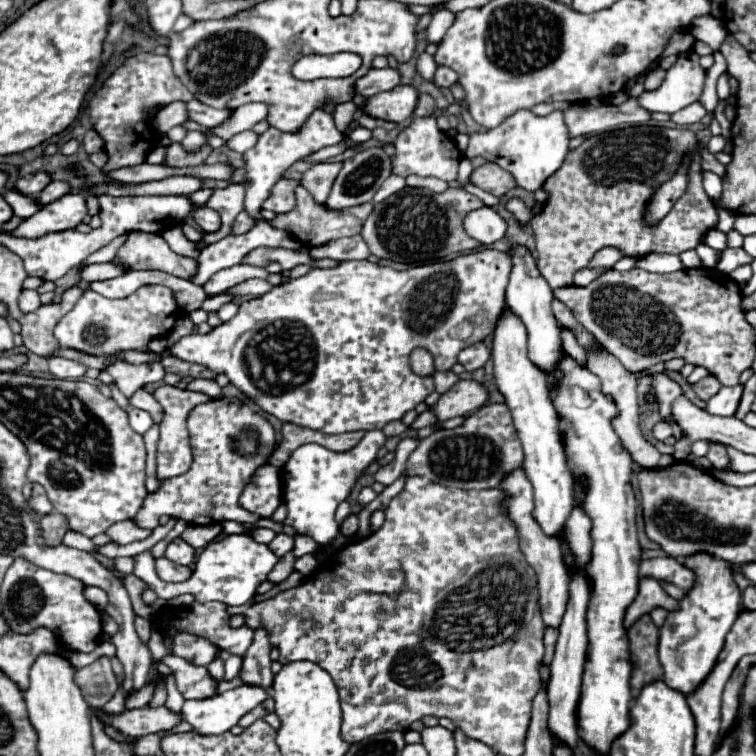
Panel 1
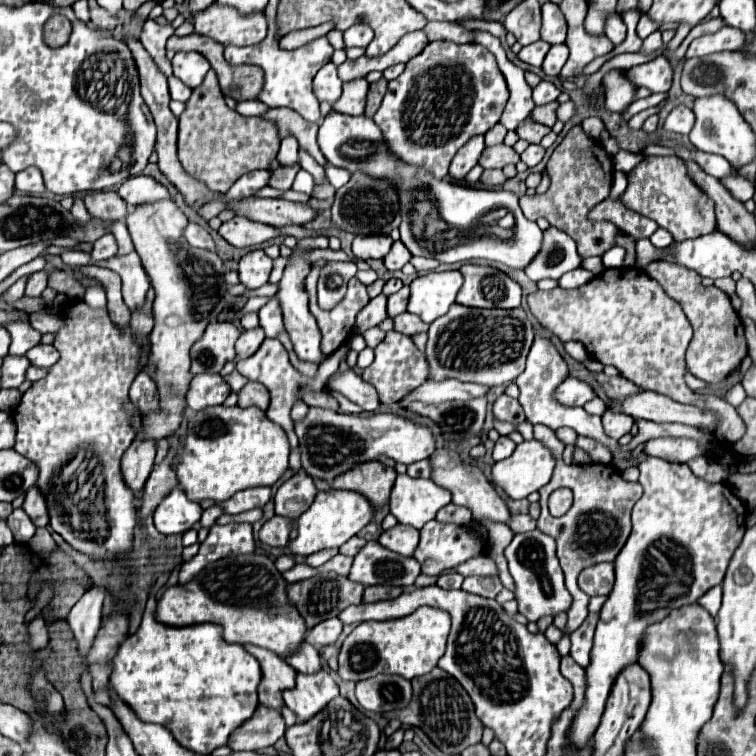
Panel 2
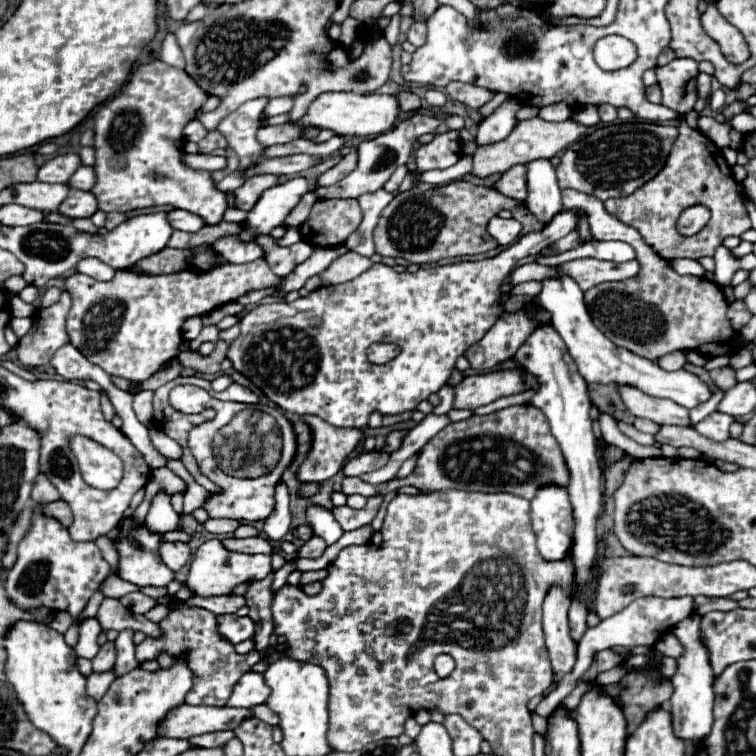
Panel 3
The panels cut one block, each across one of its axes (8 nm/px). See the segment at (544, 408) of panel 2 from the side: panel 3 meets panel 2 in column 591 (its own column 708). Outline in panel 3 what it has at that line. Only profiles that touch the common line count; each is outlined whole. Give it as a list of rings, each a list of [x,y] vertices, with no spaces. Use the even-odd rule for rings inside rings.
[[[712,412],[700,424],[696,424],[696,430],[710,440],[722,442],[722,440],[728,440],[728,428],[732,422],[734,422],[732,416],[726,416],[722,412]]]

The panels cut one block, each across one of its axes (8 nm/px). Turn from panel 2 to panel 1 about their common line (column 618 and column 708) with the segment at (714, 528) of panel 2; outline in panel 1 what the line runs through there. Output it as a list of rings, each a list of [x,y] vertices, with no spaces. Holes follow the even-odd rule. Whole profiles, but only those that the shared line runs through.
[[[698,552],[680,560],[682,564],[686,564],[686,568],[694,568],[694,572],[698,572],[698,584],[686,590],[686,596],[678,602],[680,610],[668,612],[666,622],[660,628],[658,658],[664,670],[666,684],[674,690],[680,690],[682,694],[690,694],[714,668],[724,646],[724,638],[740,612],[742,594],[730,562],[714,558],[706,552]]]

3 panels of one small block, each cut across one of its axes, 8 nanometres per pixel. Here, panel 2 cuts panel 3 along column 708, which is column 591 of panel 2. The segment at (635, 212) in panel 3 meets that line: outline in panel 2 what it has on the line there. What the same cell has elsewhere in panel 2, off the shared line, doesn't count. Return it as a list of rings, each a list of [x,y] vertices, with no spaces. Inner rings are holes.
[[[574,126],[550,156],[546,170],[552,180],[548,192],[540,196],[522,196],[520,208],[528,220],[536,222],[538,218],[546,218],[552,226],[572,236],[578,244],[580,256],[586,258],[586,248],[596,250],[602,246],[602,224],[592,224],[588,220],[588,212],[610,194],[614,174],[612,156],[600,146],[600,142],[588,138],[580,126]]]

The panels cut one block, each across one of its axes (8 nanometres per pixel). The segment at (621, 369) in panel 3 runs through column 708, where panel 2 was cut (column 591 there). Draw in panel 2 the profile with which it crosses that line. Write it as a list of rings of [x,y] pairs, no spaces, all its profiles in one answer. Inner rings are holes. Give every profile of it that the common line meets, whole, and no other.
[[[566,378],[556,388],[556,394],[554,394],[554,400],[558,400],[562,406],[568,406],[568,408],[584,406],[592,398],[594,398],[592,388],[586,382],[578,380],[578,378]]]

